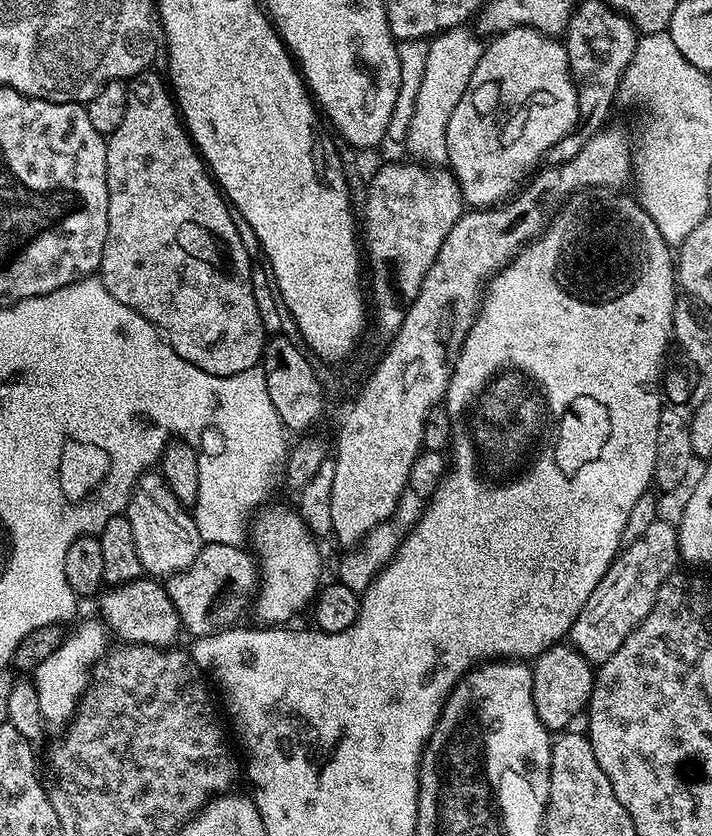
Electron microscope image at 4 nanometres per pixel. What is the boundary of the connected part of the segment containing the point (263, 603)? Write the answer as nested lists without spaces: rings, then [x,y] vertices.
[[[271,504],[257,511],[250,520],[251,551],[258,565],[254,609],[261,625],[284,626],[291,621],[288,620],[291,616],[298,615],[303,608],[305,611],[320,591],[322,556],[320,560],[320,548],[316,545],[319,543],[302,522],[299,511],[295,507],[287,508],[284,504]]]

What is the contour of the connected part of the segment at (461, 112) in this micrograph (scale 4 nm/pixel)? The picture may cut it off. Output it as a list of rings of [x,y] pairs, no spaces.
[[[515,28],[509,32],[504,32],[501,36],[495,37],[485,47],[481,61],[478,62],[478,66],[474,69],[474,74],[471,75],[470,84],[466,87],[466,92],[462,95],[458,106],[455,107],[450,117],[449,125],[446,126],[446,150],[448,151],[446,164],[452,175],[456,177],[456,181],[460,183],[460,192],[464,195],[465,205],[479,210],[505,203],[529,179],[530,173],[547,157],[548,151],[565,134],[575,129],[577,119],[574,72],[568,66],[568,51],[566,51],[561,41],[551,36],[543,36],[541,32],[537,32],[534,28]]]

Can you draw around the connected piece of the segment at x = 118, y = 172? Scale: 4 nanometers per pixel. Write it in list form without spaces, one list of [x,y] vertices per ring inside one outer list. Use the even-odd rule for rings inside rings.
[[[145,70],[127,81],[128,101],[122,122],[107,137],[108,233],[102,250],[98,278],[104,283],[106,290],[110,290],[110,294],[114,294],[114,298],[118,298],[118,302],[122,302],[122,306],[130,306],[130,310],[142,314],[142,318],[149,320],[157,332],[168,341],[169,346],[182,358],[186,358],[186,362],[198,366],[198,370],[202,370],[206,374],[215,376],[242,374],[261,363],[266,343],[264,320],[260,317],[260,304],[256,301],[256,288],[252,285],[252,260],[248,257],[248,248],[244,245],[239,230],[236,229],[237,221],[234,219],[221,189],[214,183],[209,169],[182,123],[177,105],[170,95],[169,85],[165,83],[162,76],[161,80],[156,70]]]

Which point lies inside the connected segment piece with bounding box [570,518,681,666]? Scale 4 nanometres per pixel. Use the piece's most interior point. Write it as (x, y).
(627, 592)

